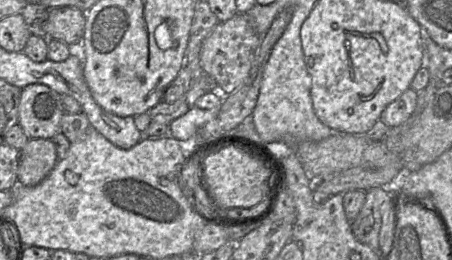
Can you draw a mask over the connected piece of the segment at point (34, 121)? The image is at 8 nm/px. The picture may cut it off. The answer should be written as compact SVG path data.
M36 83L22 88L18 124L29 139L52 139L61 132L64 113L61 94L49 86Z

